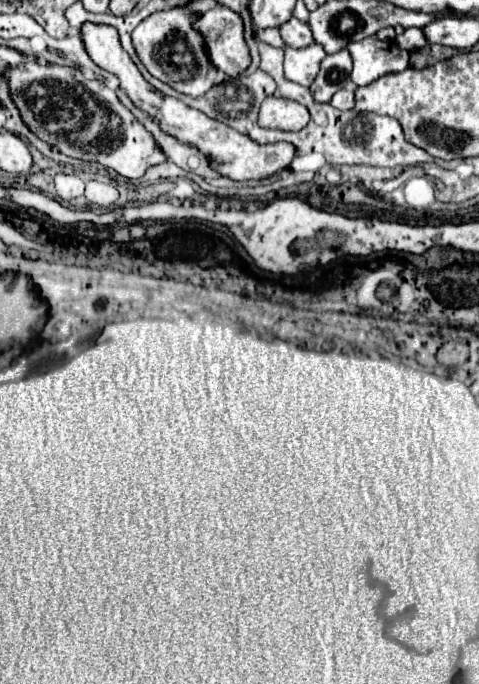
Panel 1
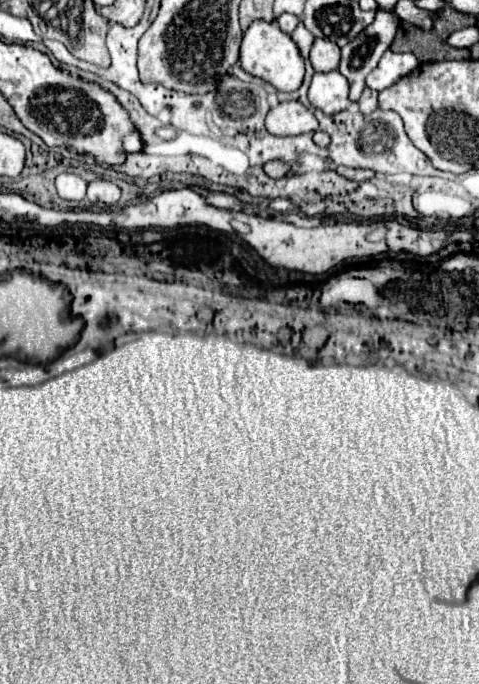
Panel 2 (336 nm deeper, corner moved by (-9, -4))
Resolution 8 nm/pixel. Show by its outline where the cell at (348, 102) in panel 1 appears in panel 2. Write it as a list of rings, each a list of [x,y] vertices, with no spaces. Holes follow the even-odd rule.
[[[365,88],[359,98],[359,108],[363,114],[371,114],[373,110],[377,110],[377,92],[371,88]]]

